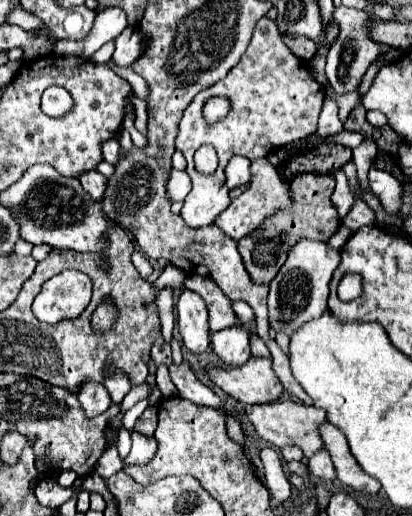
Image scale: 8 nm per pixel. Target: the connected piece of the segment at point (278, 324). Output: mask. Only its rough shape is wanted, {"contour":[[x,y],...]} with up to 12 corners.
{"contour":[[300,240],[270,282],[270,326],[326,312],[340,252]]}

